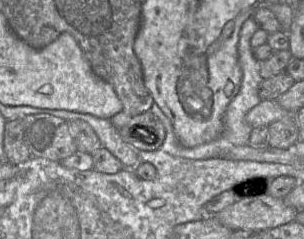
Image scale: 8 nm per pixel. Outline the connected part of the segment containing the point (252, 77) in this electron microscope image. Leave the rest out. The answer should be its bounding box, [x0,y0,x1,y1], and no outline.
[150,17,263,160]

